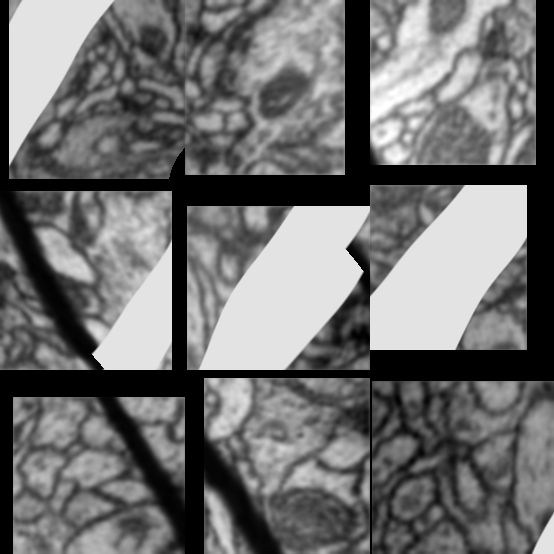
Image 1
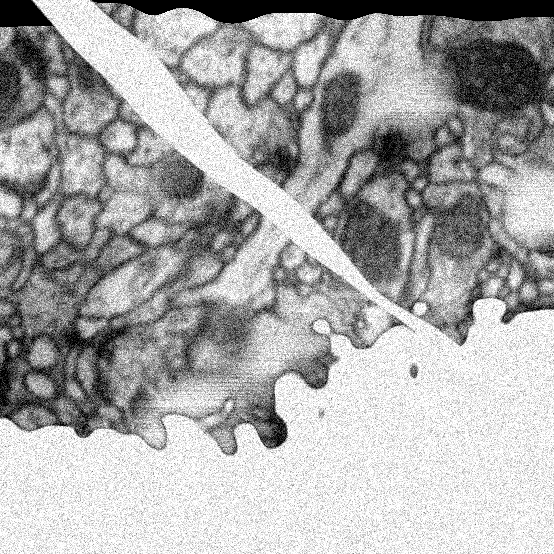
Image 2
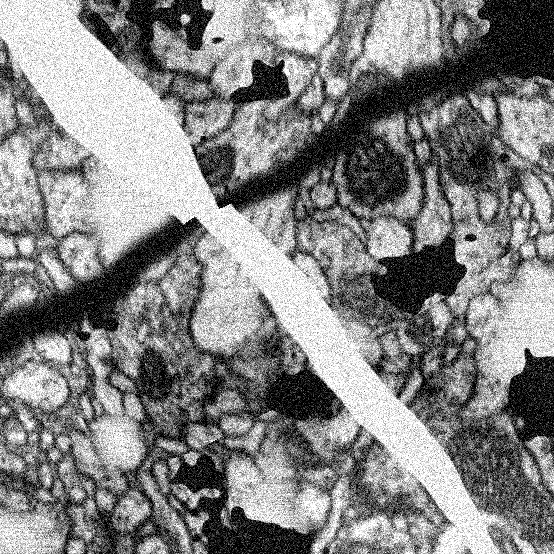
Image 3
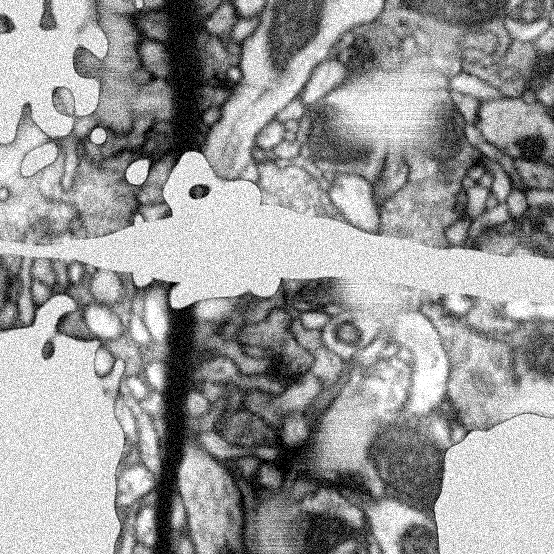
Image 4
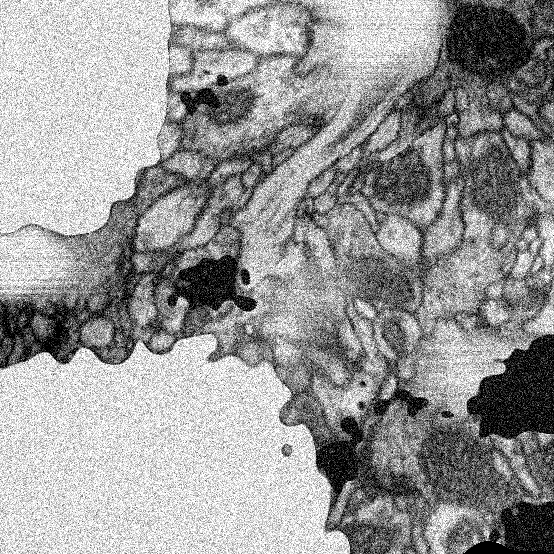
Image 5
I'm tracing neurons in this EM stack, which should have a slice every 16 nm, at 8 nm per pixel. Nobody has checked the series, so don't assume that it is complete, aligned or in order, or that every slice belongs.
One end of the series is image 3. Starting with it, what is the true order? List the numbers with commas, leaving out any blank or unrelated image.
3, 5, 4, 2, 1

